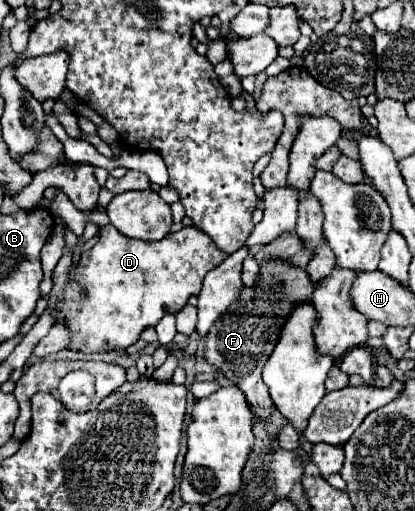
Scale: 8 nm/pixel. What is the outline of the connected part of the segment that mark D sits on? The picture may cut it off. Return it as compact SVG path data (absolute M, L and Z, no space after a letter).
M112 223L102 225L96 245L80 255L76 267L72 265L70 285L64 289L64 299L58 307L58 321L64 321L72 331L70 349L84 353L126 349L138 341L142 329L154 327L166 313L178 313L192 295L198 295L204 275L218 267L224 259L226 253L218 251L214 241L194 227L182 227L160 241L138 241L122 235Z

